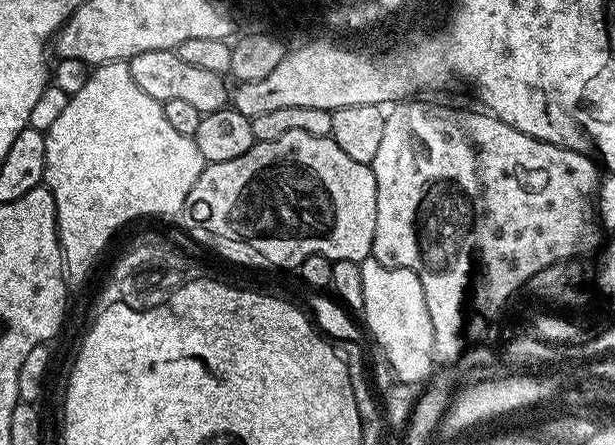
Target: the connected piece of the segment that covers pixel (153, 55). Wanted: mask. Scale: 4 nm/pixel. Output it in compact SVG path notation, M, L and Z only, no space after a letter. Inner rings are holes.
M151 49L151 53L139 53L134 59L128 60L128 65L131 77L135 77L135 85L139 85L147 97L155 97L162 105L167 101L187 101L204 113L217 111L230 102L231 87L225 84L222 76L183 61L176 51Z

